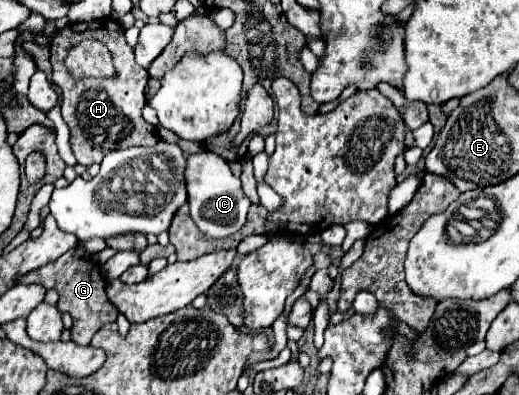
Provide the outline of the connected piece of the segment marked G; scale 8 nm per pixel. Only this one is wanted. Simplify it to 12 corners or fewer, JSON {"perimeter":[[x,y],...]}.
{"perimeter":[[74,248],[28,272],[20,284],[56,288],[72,316],[72,342],[90,338],[118,310],[100,266]]}

